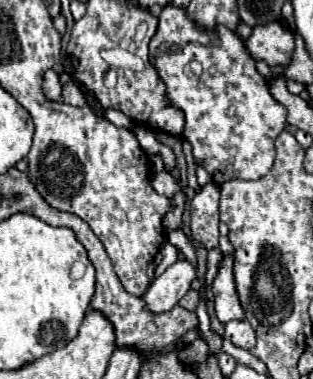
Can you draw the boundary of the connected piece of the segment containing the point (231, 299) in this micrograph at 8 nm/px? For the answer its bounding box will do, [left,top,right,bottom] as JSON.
[212,255,244,323]

